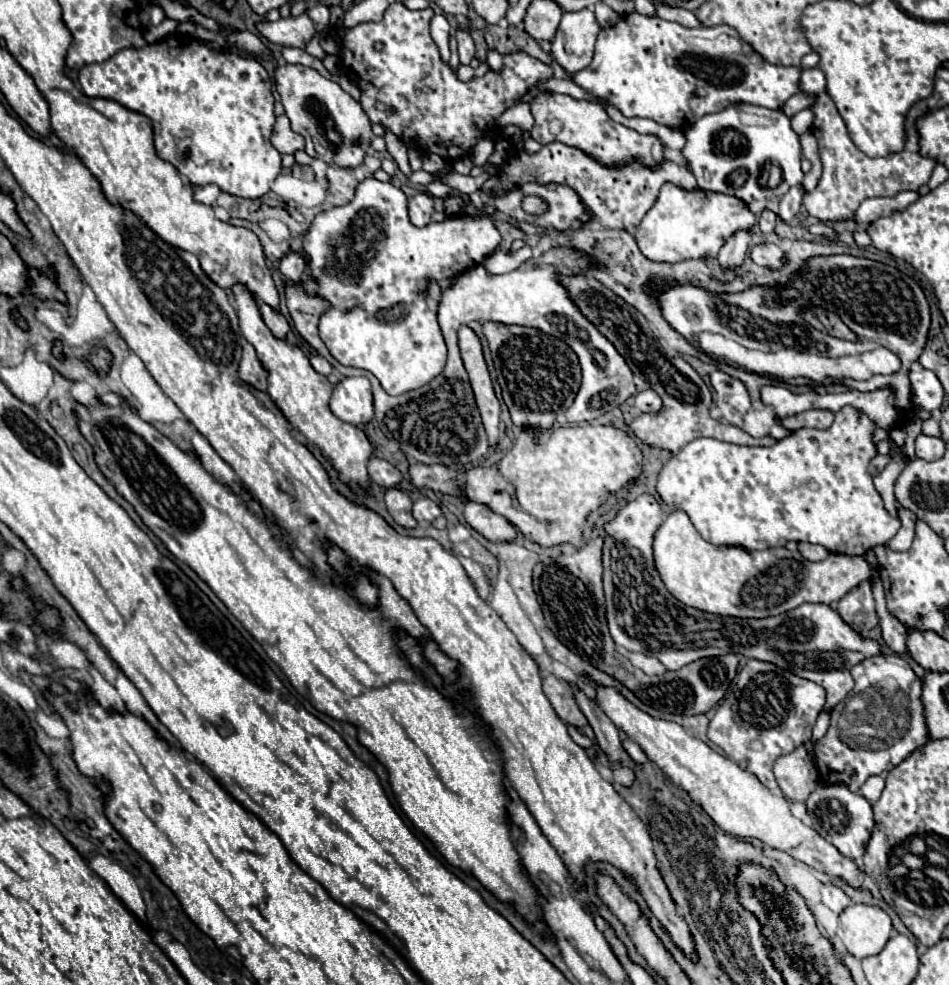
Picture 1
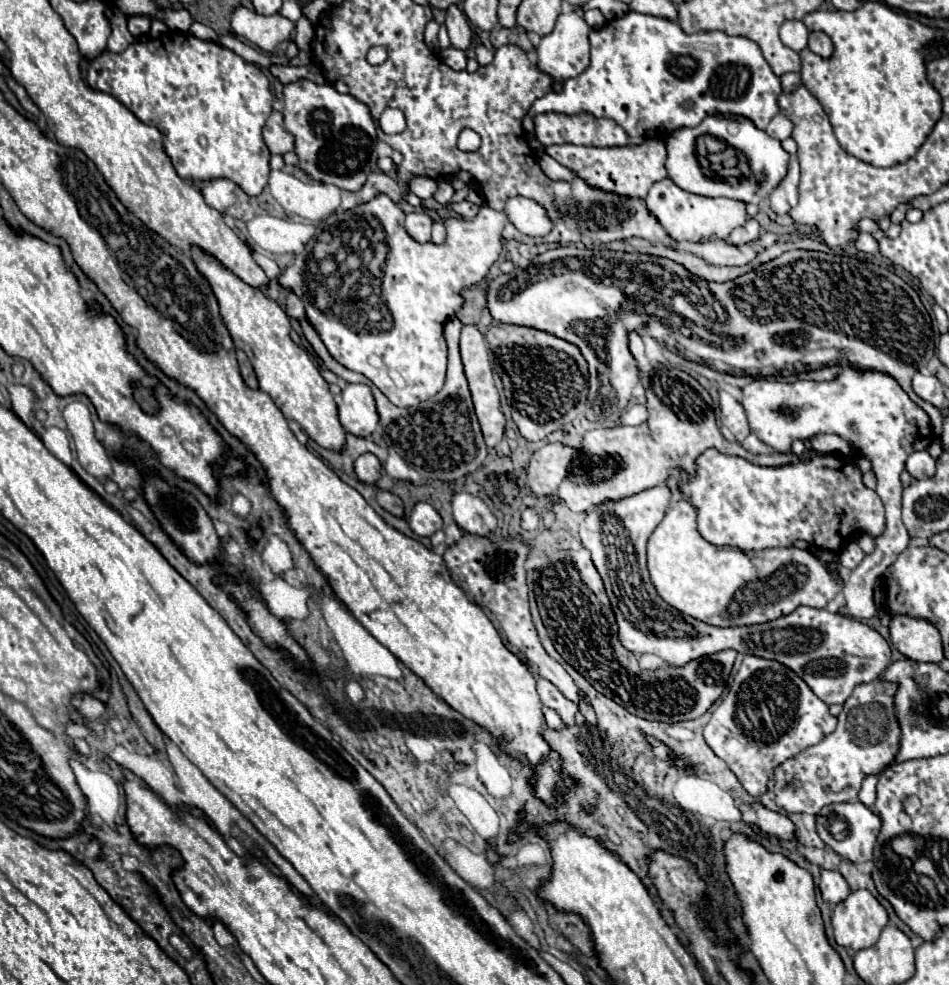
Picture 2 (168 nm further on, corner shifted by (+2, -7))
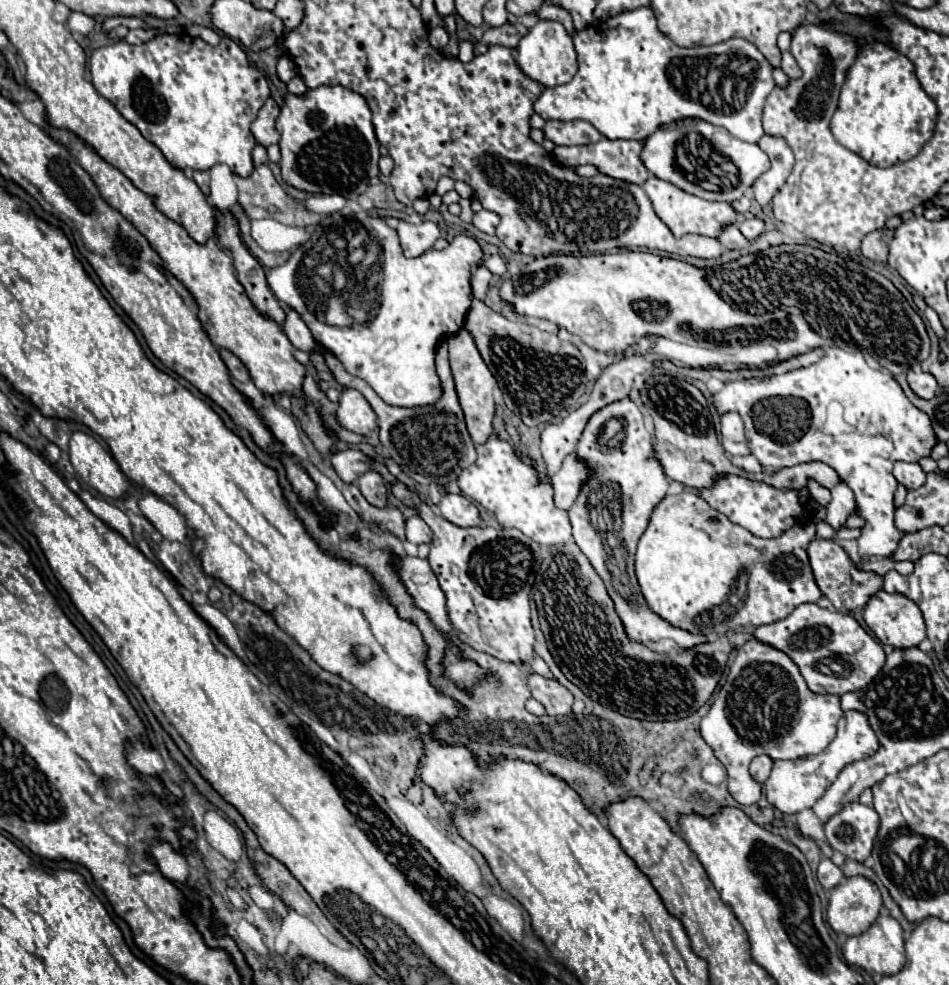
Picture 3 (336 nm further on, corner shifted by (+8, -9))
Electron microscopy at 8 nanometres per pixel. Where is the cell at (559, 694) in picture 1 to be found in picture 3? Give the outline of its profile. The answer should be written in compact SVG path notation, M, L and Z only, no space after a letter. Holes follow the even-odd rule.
M532 674L528 678L528 688L532 692L532 698L536 698L548 712L548 716L562 716L570 714L572 708L572 694L556 680L546 680L538 674Z

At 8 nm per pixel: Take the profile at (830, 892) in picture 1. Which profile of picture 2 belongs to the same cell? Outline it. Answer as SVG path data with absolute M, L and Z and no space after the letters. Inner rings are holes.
M822 870L822 880L820 880L820 892L826 902L838 904L850 894L850 888L840 872L834 870Z

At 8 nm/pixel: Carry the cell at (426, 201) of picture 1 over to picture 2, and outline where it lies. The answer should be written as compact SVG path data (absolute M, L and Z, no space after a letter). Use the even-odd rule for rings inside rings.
M410 212L406 214L406 232L420 244L430 242L432 232L432 218L426 212Z

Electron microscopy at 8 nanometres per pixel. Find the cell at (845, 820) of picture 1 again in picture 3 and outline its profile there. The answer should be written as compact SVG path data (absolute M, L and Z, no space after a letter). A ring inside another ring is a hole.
M852 802L824 824L824 834L834 850L850 860L864 862L872 852L878 824L880 820L872 806Z

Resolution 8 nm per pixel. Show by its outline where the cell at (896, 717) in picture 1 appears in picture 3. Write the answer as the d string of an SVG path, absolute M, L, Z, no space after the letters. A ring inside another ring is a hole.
M848 710L840 718L838 734L832 744L816 756L806 756L800 760L776 760L770 778L766 780L766 798L772 806L776 806L784 814L798 814L800 810L812 808L818 798L824 796L828 786L836 780L836 776L852 762L864 760L878 750L878 738L868 722L868 716L858 710Z

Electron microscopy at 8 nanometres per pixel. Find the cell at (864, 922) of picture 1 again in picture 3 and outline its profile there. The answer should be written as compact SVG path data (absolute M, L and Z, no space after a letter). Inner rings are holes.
M862 876L846 878L830 890L828 924L836 934L858 936L876 922L880 908L880 892L870 880Z

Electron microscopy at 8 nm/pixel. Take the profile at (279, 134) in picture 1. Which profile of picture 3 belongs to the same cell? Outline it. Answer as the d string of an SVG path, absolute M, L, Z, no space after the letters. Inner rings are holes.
M268 100L262 106L262 110L258 112L256 122L252 124L252 134L254 134L254 138L256 138L258 144L262 144L262 146L268 148L268 146L280 142L280 134L274 128L274 122L276 122L278 114L280 114L280 106L274 100Z

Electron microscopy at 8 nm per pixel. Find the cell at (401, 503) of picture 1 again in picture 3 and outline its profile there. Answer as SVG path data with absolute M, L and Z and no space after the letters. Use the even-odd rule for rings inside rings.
M376 470L362 474L362 478L358 478L358 488L372 506L376 506L376 508L388 506L388 494L390 494L388 484Z

